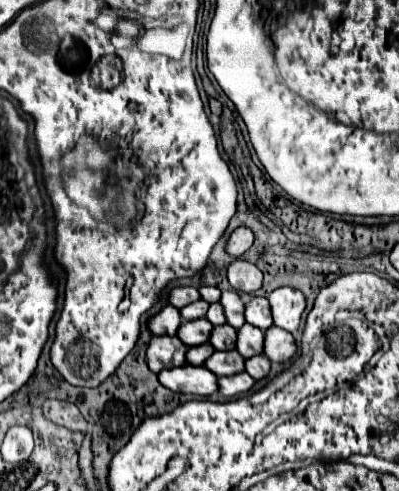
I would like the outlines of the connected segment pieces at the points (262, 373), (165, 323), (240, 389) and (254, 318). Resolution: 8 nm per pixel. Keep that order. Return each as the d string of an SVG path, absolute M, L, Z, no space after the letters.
M265 354L253 356L253 358L249 358L249 360L245 362L245 370L247 370L255 380L261 380L261 378L265 378L265 376L269 374L269 370L271 370L271 360L265 358Z
M169 304L157 316L151 318L149 328L157 336L165 336L165 334L167 336L175 336L177 330L179 330L179 326L181 326L181 322L183 322L183 318L181 318L179 308L175 308L175 306Z
M247 372L219 378L219 392L223 396L239 396L249 392L253 386L255 386L255 380Z
M253 298L247 308L245 308L245 320L257 328L261 328L263 332L267 328L273 326L273 318L271 318L271 310L269 310L269 300L267 298Z

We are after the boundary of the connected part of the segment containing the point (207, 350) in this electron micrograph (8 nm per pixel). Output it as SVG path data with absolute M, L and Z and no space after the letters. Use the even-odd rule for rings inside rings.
M201 344L201 346L193 346L187 352L187 362L193 366L203 366L205 360L215 352L215 348L211 344Z

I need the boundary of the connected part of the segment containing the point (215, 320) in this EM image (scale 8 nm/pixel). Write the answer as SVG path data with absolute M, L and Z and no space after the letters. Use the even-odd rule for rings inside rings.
M211 304L209 306L209 312L207 312L207 320L213 324L213 326L221 326L225 324L225 312L223 312L223 306L221 304Z

